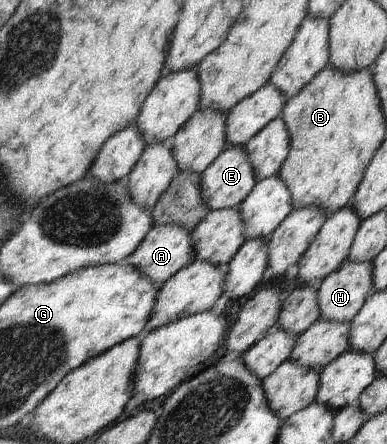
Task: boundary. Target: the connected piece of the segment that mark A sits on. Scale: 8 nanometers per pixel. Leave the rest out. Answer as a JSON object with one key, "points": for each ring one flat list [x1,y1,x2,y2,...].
{"points":[[167,224,153,225,153,228,145,236,145,240,139,244,139,248,119,264,133,264,147,278,151,278,151,282,161,285,194,261,195,250,191,244,191,231,179,226,179,224]]}

